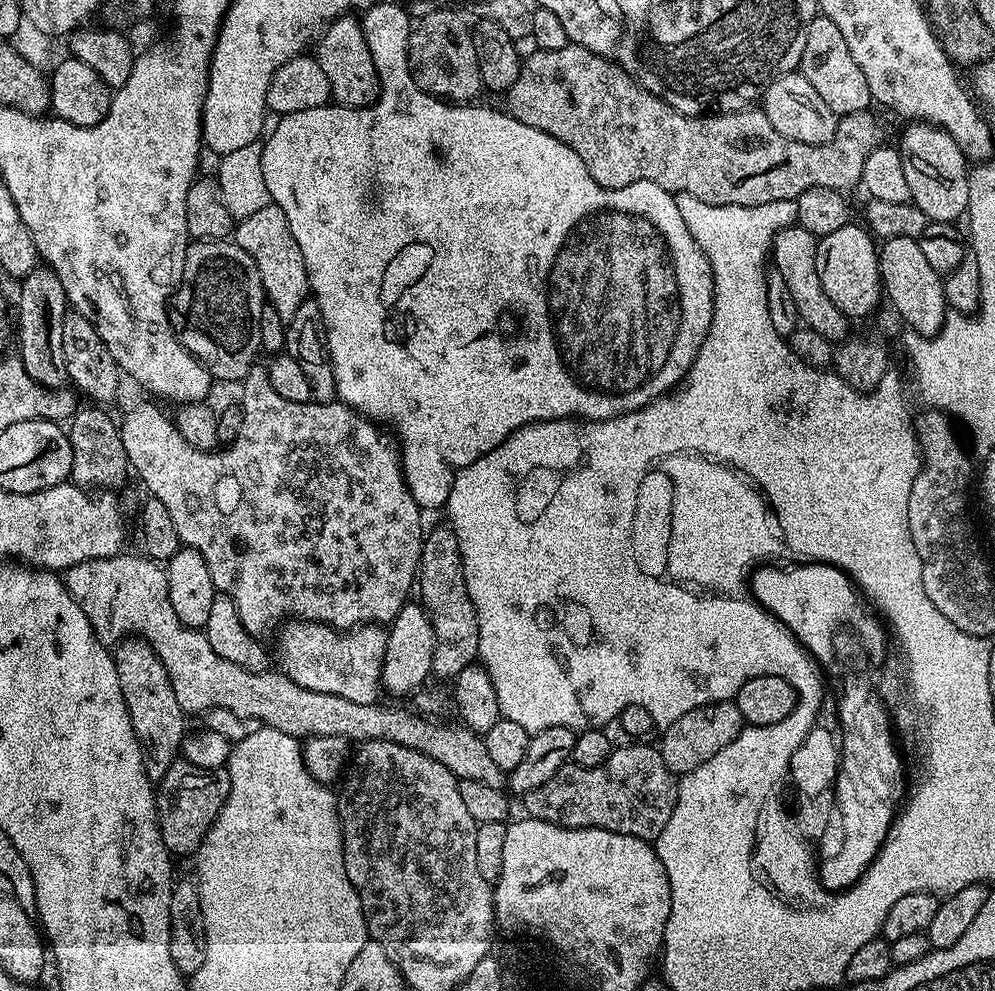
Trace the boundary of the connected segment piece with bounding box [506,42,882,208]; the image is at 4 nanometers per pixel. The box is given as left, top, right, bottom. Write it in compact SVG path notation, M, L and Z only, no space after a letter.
M570 42L562 50L550 50L549 52L536 50L533 53L529 60L527 57L521 63L518 78L514 82L514 86L508 89L506 93L506 99L508 99L507 111L518 122L526 122L526 126L534 126L534 130L542 130L546 134L558 138L558 142L570 146L570 150L574 150L574 154L578 154L578 158L582 158L586 170L590 170L590 178L594 178L594 182L598 182L598 186L603 188L621 188L622 186L630 186L634 182L645 180L646 182L654 182L658 186L662 186L662 190L673 194L677 192L694 194L694 198L702 198L702 202L710 202L714 206L746 206L747 208L753 208L754 206L762 206L766 202L795 200L796 197L801 196L803 192L810 190L814 186L826 186L827 188L839 188L841 190L849 190L848 188L854 186L857 187L862 178L862 166L866 166L866 158L870 158L870 154L874 149L881 147L882 144L882 140L880 140L880 124L872 117L873 113L871 111L855 112L849 116L839 117L836 125L836 136L830 142L825 144L794 142L790 138L778 134L778 130L774 130L774 126L770 126L770 118L766 118L763 110L722 112L719 114L705 114L703 116L687 116L682 114L678 110L674 110L674 106L662 102L662 98L658 98L645 90L616 61L602 58L598 54L594 54L577 44Z

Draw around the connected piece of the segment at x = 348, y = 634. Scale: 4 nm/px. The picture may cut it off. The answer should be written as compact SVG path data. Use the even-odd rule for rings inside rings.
M293 619L279 629L280 636L280 664L279 671L283 672L306 690L314 690L322 694L334 691L332 680L340 679L344 684L376 684L380 678L380 664L386 654L387 631L380 626L361 626L351 630L337 631L326 624L317 624L311 620Z

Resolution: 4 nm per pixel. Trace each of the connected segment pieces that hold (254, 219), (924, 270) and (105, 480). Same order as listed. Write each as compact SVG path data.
M270 203L263 206L262 210L255 211L254 214L235 225L234 243L242 250L246 250L250 258L254 258L254 266L258 266L258 274L262 278L267 303L272 304L274 310L278 310L278 314L287 322L294 314L294 310L298 310L298 306L302 306L302 302L309 299L310 289L306 262L302 262L302 250L298 250L298 242L294 242L294 234L290 234L290 222L286 222L286 214L282 214L277 204Z
M890 238L878 248L880 254L880 282L883 291L892 299L896 312L908 323L911 331L920 336L933 336L942 330L949 307L944 297L944 281L922 254L919 240L914 238Z
M79 407L69 420L66 431L71 444L71 483L85 490L108 490L116 488L130 470L128 455L117 421L112 420L103 407Z

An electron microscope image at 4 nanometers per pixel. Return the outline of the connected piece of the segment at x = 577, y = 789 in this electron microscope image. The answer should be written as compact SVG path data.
M628 742L625 748L613 747L610 758L606 758L602 766L583 768L571 762L563 764L550 782L542 782L538 790L530 790L522 797L522 804L528 811L525 813L533 820L550 822L563 828L597 828L614 834L630 834L639 840L655 841L662 830L666 830L670 814L674 814L678 780L666 766L659 747L652 745L651 748L644 743L648 742Z

